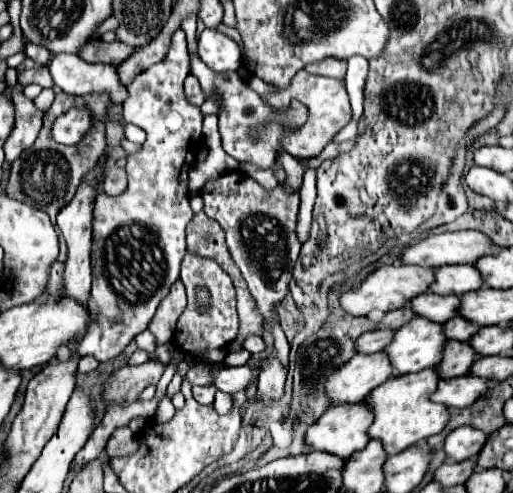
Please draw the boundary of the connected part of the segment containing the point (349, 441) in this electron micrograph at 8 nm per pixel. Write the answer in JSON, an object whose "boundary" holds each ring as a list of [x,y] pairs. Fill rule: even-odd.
{"boundary":[[[365,402],[329,406],[325,410],[325,414],[307,428],[305,446],[307,446],[307,450],[321,450],[321,452],[329,452],[329,454],[335,454],[341,458],[349,458],[353,452],[359,452],[369,442],[367,428],[371,422],[373,422],[373,414]]]}

